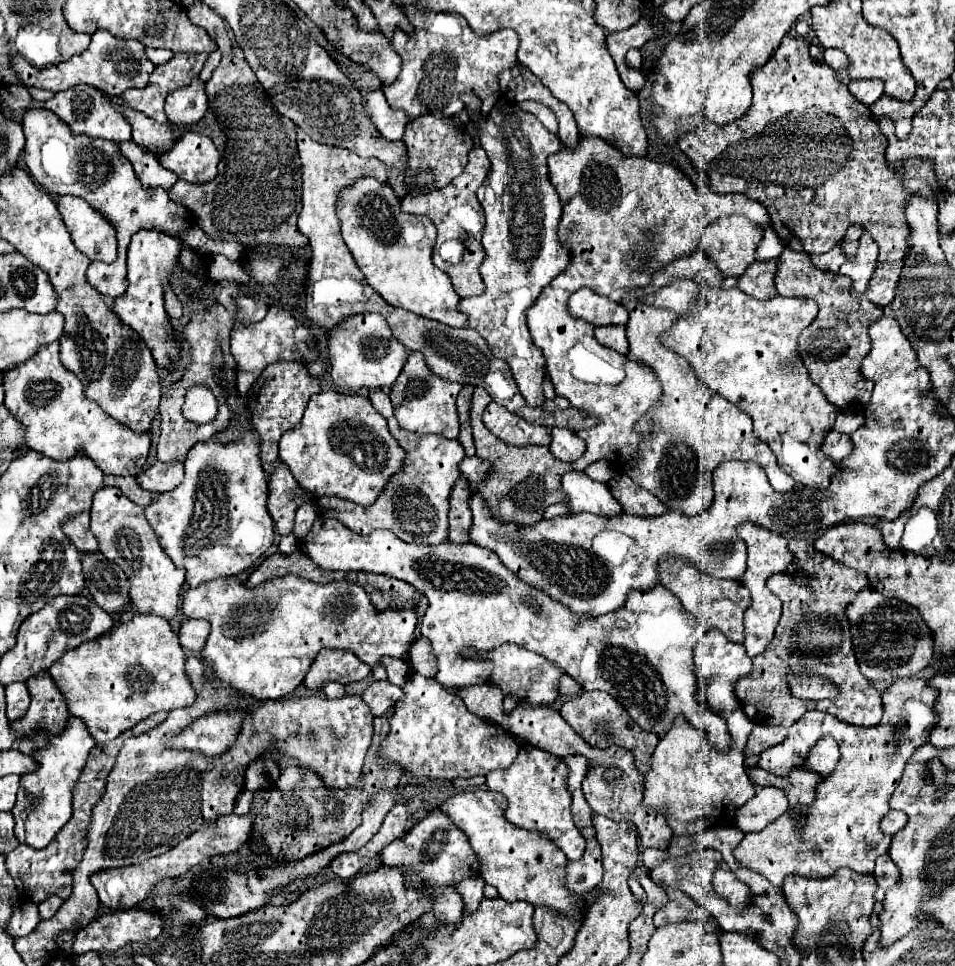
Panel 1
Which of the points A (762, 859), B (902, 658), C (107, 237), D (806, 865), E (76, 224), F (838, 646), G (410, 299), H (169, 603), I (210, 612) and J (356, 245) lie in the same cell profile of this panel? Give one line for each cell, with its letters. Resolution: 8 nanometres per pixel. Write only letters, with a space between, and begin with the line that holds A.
A D
B
C E
F
G J
H
I

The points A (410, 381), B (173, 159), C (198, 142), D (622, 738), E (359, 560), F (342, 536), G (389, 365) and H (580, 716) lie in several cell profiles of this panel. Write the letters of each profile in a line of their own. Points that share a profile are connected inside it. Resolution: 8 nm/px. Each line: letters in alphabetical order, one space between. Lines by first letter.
A
B C
D H
E F
G

